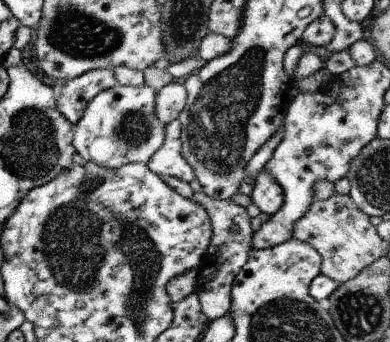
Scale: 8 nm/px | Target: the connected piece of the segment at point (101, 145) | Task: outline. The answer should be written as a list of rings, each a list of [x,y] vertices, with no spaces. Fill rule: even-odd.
[[[114,86],[88,102],[82,118],[73,126],[73,146],[86,162],[116,170],[124,164],[148,164],[164,145],[166,125],[156,116],[156,90],[150,86]]]

